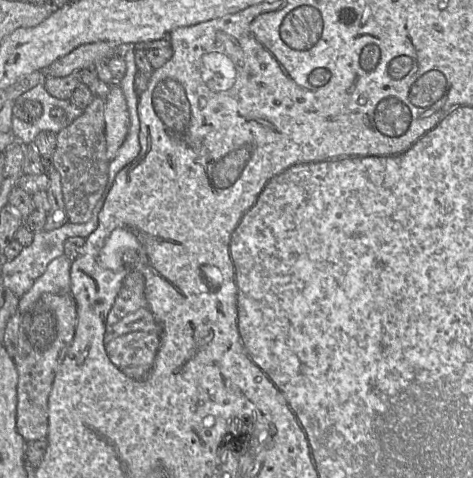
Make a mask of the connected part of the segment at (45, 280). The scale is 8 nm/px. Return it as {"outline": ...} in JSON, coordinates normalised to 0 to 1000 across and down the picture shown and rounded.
{"outline":[[[140,533],[112,542],[38,634],[38,653],[55,653],[95,613],[148,615],[150,586],[148,563],[152,544]]]}

